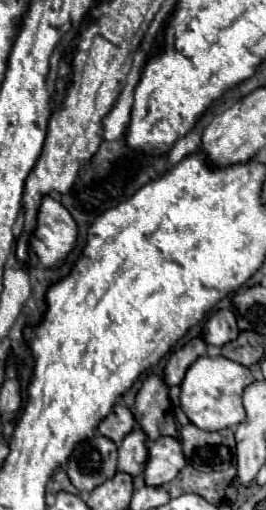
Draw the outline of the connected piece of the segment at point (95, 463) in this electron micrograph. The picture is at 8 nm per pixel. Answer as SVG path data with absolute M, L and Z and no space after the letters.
M94 434L74 448L66 464L66 474L80 492L92 492L116 474L116 458L116 444L102 434Z

